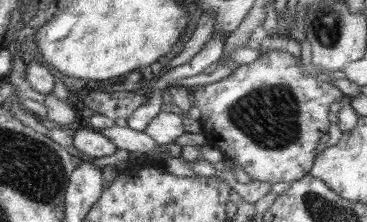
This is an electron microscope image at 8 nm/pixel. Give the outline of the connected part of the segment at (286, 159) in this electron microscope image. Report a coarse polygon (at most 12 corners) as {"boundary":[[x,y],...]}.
{"boundary":[[293,53],[192,92],[208,143],[253,180],[310,174],[329,106]]}

